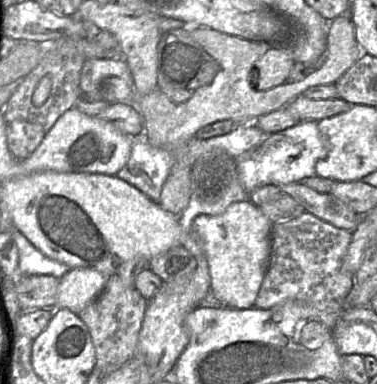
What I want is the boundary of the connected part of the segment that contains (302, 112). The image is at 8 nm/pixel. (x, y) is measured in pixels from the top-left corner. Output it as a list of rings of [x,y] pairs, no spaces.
[[[298,96],[284,107],[298,122],[318,122],[346,111],[351,104],[339,98],[314,100]]]

